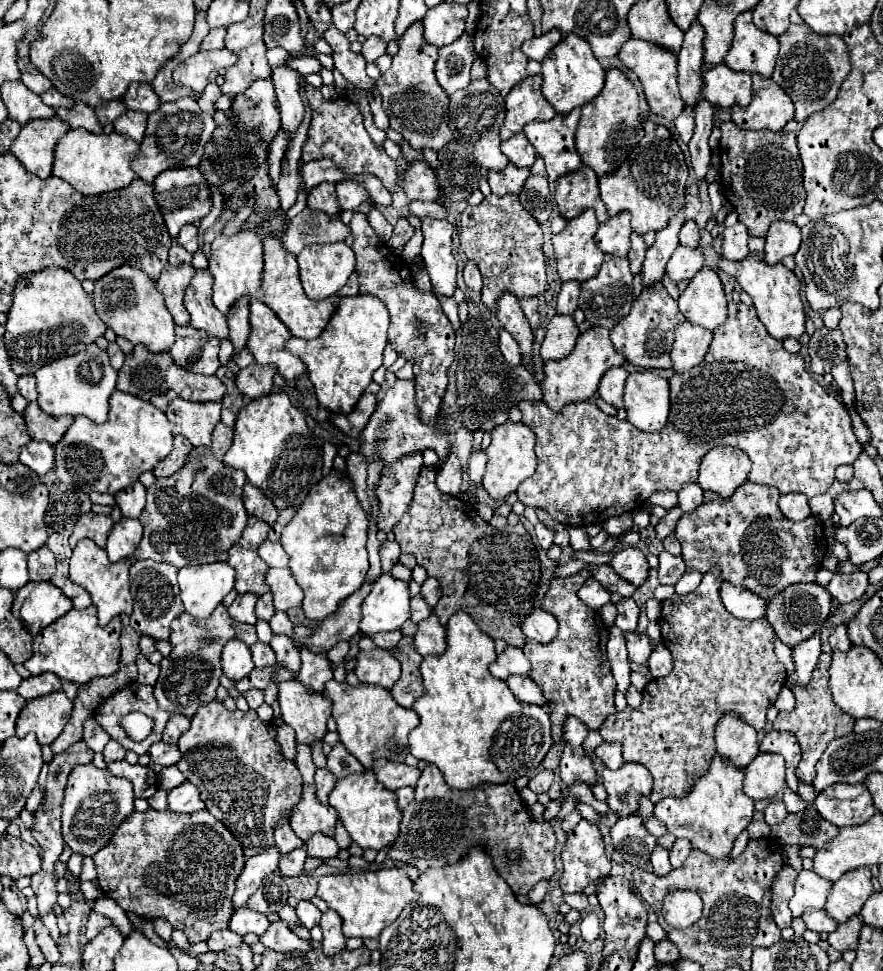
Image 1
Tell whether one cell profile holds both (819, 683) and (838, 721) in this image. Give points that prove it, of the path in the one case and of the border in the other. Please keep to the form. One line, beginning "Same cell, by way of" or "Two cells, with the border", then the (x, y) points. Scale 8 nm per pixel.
Same cell, by way of (825, 703)

